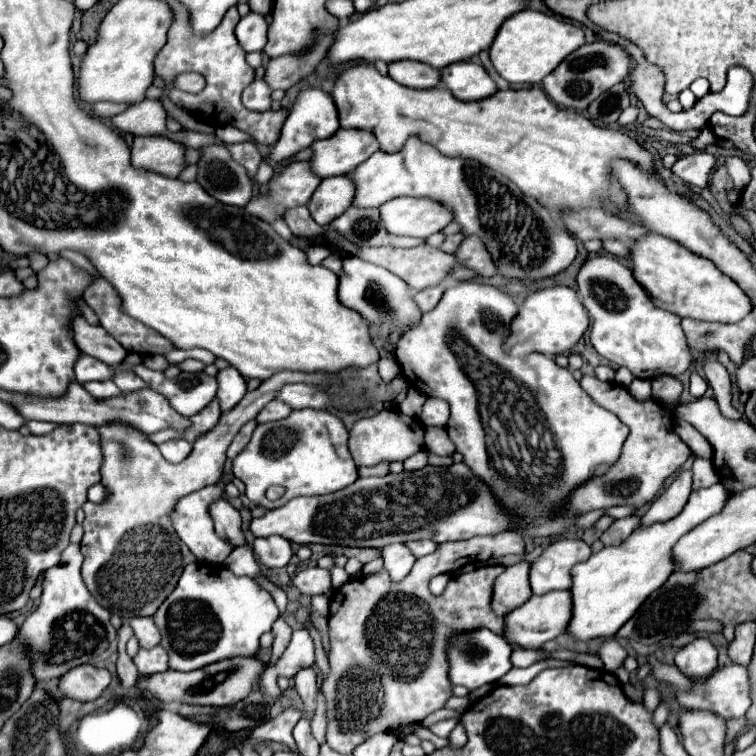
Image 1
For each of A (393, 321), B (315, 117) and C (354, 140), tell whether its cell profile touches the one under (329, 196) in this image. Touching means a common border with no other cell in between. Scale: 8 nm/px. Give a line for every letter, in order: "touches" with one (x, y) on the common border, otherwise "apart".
A: apart
B: apart
C: touches (334, 176)

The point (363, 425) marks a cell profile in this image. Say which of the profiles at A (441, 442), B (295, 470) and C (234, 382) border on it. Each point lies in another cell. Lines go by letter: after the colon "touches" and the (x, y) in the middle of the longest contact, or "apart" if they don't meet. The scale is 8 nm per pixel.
A: touches (423, 438)
B: touches (349, 451)
C: apart

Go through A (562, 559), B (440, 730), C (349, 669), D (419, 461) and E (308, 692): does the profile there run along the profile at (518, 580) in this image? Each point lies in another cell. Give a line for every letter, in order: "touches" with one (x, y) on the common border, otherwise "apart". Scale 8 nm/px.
A: touches (528, 580)
B: apart
C: touches (492, 593)
D: apart
E: apart

